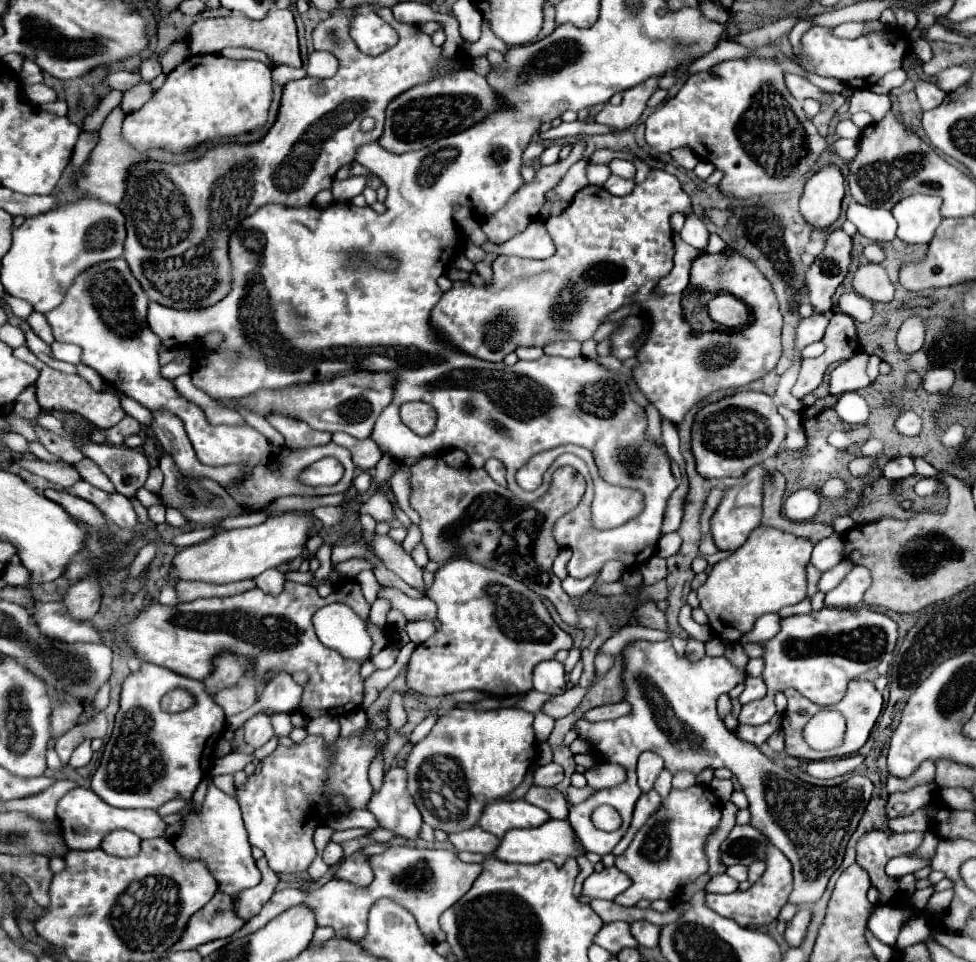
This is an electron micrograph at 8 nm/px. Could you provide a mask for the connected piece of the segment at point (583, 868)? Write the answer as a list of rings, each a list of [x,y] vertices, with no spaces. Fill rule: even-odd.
[[[583,849],[583,854],[577,859],[580,872],[575,880],[574,895],[579,897],[582,895],[582,887],[584,880],[594,872],[594,865],[586,859],[586,850]]]

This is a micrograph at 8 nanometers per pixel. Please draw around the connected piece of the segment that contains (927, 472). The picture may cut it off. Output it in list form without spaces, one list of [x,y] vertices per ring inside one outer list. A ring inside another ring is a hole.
[[[921,458],[914,459],[914,465],[916,468],[916,473],[923,477],[933,477],[938,473],[932,465]]]

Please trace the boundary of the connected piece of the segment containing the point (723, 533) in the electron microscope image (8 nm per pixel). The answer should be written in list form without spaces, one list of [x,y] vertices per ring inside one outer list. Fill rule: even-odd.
[[[756,466],[750,468],[746,472],[746,476],[740,480],[740,484],[736,484],[734,488],[730,488],[724,496],[724,500],[720,502],[716,514],[712,516],[712,536],[714,542],[720,550],[738,550],[748,534],[760,524],[762,518],[762,490],[764,490],[764,466]]]

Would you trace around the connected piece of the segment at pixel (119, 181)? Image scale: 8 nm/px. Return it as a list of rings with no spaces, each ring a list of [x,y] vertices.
[[[116,106],[108,118],[104,120],[104,126],[100,128],[100,142],[96,144],[96,148],[92,150],[90,154],[90,166],[84,170],[84,176],[76,182],[76,186],[80,188],[80,192],[84,196],[96,196],[98,200],[104,200],[104,202],[110,202],[110,204],[120,204],[126,196],[126,180],[128,180],[128,174],[130,174],[130,168],[134,164],[140,164],[140,162],[146,162],[148,156],[146,154],[140,154],[136,152],[120,134],[120,128],[118,124],[122,124],[124,120],[124,110],[120,106]]]

